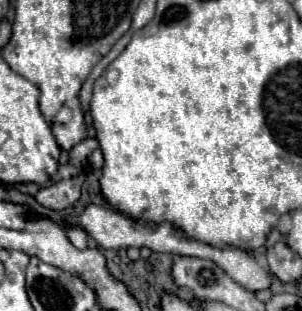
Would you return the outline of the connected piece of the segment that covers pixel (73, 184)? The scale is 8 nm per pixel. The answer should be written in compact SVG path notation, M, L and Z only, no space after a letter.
M77 178L61 180L53 186L41 188L35 196L35 200L47 208L47 210L65 210L71 208L81 196L81 182Z

